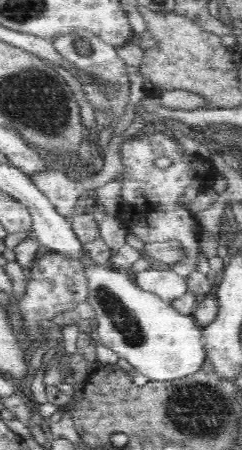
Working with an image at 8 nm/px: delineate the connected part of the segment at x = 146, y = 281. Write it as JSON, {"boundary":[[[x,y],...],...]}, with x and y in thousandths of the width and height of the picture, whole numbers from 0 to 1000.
{"boundary":[[[624,591],[620,598],[550,611],[574,640],[599,649],[632,649],[690,671],[731,667],[777,647],[769,620],[698,596],[653,600]]]}

